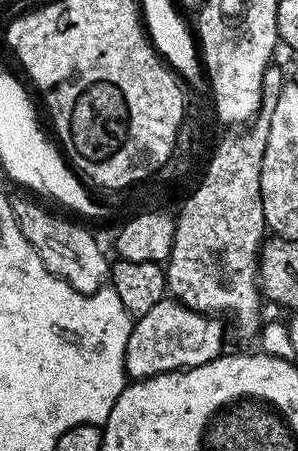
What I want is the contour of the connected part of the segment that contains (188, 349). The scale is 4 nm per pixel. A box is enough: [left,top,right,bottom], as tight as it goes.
[125,296,225,380]

